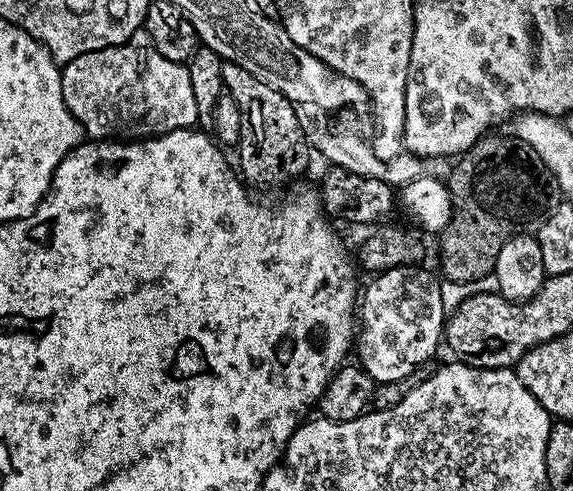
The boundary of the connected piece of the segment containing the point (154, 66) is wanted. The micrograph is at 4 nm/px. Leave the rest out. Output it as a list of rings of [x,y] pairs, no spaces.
[[[141,30],[136,32],[125,44],[115,44],[113,48],[104,48],[101,52],[87,52],[78,58],[74,58],[69,64],[63,65],[60,73],[62,78],[62,98],[70,110],[70,114],[80,123],[83,135],[92,140],[106,140],[109,138],[131,138],[133,141],[161,136],[174,130],[193,127],[198,120],[198,106],[194,102],[194,86],[190,86],[190,74],[184,64],[170,62],[170,58],[162,58],[158,50],[152,45],[152,40],[148,33]]]

